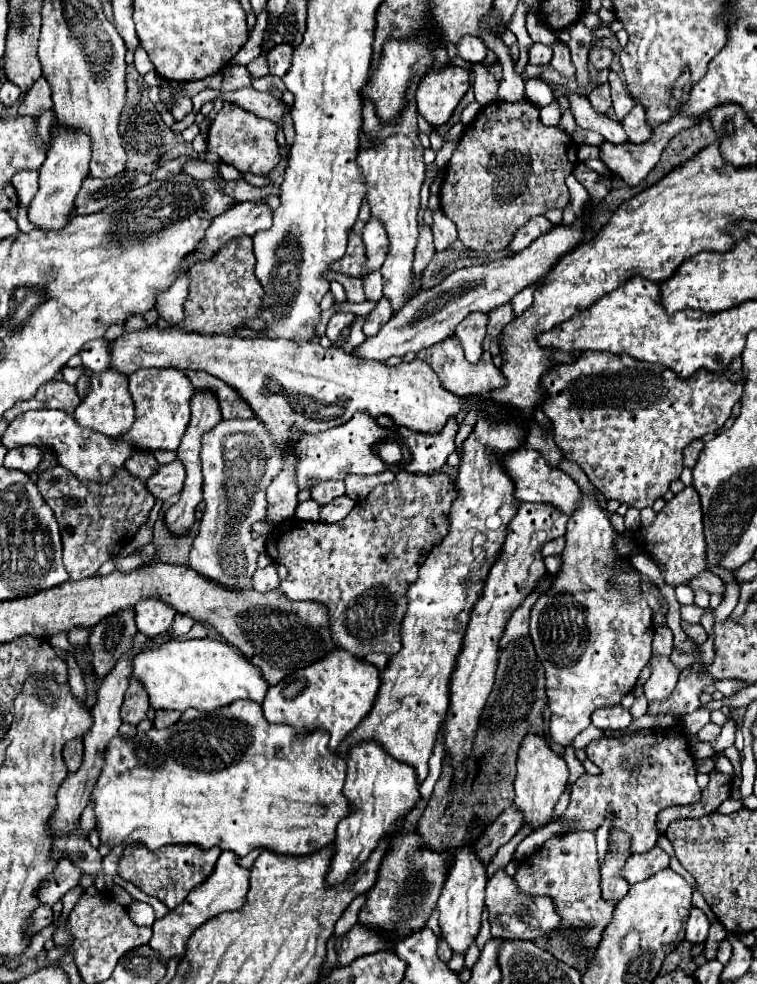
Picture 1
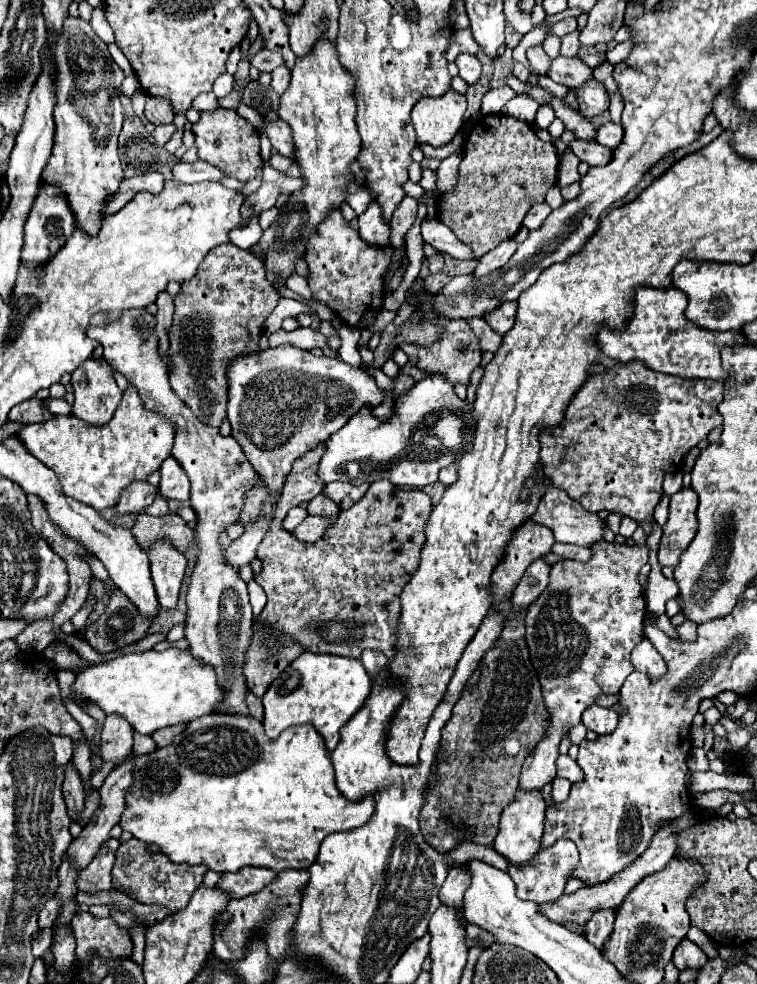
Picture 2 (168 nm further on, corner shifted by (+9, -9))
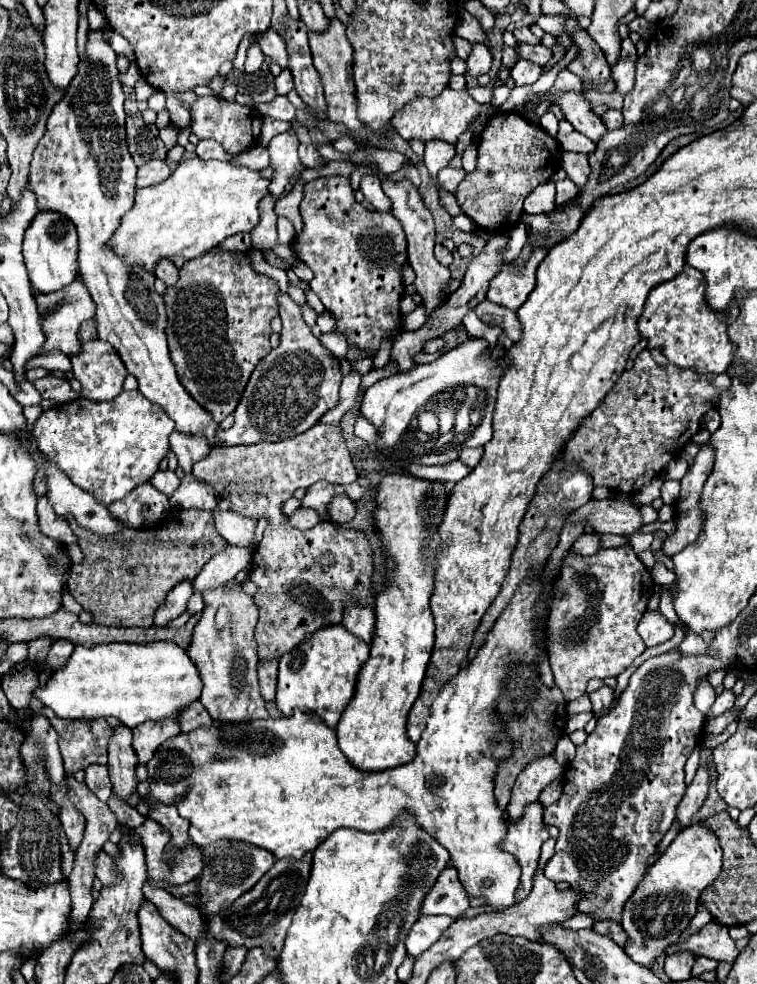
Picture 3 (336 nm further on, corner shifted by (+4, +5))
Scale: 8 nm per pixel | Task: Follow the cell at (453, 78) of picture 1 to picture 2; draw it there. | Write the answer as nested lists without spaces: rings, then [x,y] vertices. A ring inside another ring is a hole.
[[[449,90],[439,98],[423,98],[415,104],[411,120],[415,126],[417,146],[443,146],[453,140],[465,122],[467,100],[463,94]]]

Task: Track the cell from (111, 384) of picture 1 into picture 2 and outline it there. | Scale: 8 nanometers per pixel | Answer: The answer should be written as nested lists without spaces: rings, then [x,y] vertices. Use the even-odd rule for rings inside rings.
[[[87,358],[71,374],[71,384],[75,392],[73,416],[93,426],[107,424],[113,418],[123,392],[115,384],[113,370],[107,362]]]

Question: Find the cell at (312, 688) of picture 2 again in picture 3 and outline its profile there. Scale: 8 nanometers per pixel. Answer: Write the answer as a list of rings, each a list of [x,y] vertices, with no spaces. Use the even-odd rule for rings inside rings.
[[[330,626],[312,634],[308,642],[292,648],[280,656],[278,664],[278,692],[276,706],[282,716],[290,716],[294,708],[318,714],[330,728],[336,728],[344,708],[354,696],[358,672],[370,658],[370,646],[344,630],[344,626]]]

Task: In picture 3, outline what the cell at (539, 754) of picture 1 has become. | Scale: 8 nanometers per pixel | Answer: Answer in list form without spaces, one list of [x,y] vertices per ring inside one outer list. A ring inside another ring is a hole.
[[[530,802],[524,806],[524,814],[518,820],[506,822],[506,838],[502,842],[502,848],[516,856],[522,878],[520,878],[520,890],[516,892],[516,902],[524,900],[532,890],[532,876],[540,860],[540,846],[544,840],[550,838],[548,830],[544,828],[542,820],[542,804]]]

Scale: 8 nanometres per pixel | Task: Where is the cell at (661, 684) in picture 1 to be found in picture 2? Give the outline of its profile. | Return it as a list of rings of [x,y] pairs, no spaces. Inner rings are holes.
[[[643,638],[641,644],[633,648],[631,662],[633,662],[635,670],[645,672],[651,678],[659,678],[667,672],[667,664],[665,664],[663,656],[657,652],[657,648],[647,638]]]

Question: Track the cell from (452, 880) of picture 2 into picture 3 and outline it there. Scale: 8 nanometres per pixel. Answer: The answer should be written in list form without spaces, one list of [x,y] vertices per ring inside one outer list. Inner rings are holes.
[[[448,866],[436,880],[436,886],[432,886],[424,896],[422,914],[446,914],[450,918],[460,918],[468,908],[470,900],[464,886],[460,886],[458,870]]]

